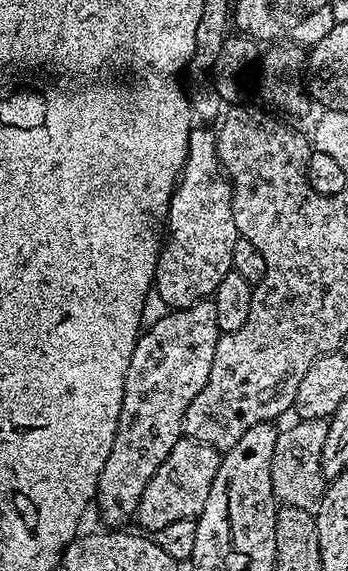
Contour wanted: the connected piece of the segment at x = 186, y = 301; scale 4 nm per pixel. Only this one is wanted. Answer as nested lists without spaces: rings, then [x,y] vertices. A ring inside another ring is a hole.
[[[195,127],[189,135],[187,162],[171,195],[165,222],[166,240],[162,242],[155,268],[154,292],[165,299],[171,311],[187,309],[215,294],[217,283],[232,272],[233,243],[240,236],[233,223],[231,185],[217,155],[215,133],[207,129],[210,128]]]

